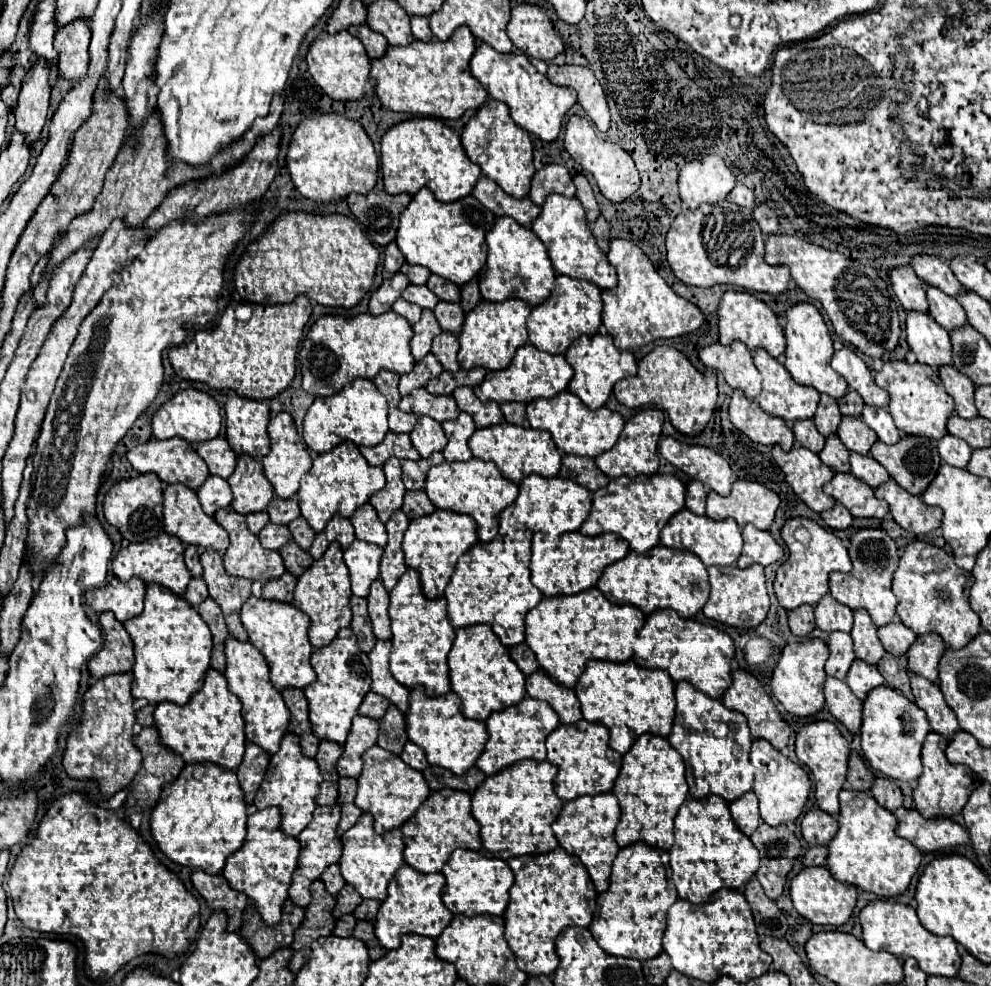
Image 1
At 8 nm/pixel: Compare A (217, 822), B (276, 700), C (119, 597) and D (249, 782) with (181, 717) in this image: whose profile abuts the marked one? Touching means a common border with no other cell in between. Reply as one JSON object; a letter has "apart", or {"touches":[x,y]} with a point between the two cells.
{"A":{"touches":[212,762]},"B":{"touches":[240,702]},"C":"apart","D":{"touches":[242,756]}}

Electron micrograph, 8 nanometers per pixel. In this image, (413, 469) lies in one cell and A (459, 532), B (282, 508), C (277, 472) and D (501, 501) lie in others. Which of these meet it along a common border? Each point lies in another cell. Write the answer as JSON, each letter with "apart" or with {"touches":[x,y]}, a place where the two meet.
{"A":"apart","B":"apart","C":"apart","D":{"touches":[426,477]}}

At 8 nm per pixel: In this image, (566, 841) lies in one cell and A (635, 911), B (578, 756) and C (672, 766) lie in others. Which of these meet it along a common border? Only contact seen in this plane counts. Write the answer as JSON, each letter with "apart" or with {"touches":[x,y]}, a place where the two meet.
{"A":{"touches":[610,873]},"B":{"touches":[588,795]},"C":{"touches":[619,819]}}

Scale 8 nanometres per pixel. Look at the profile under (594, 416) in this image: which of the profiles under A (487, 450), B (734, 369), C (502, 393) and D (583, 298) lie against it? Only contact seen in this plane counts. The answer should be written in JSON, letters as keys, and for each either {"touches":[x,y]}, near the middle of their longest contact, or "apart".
{"A":{"touches":[550,436]},"B":"apart","C":{"touches":[546,397]},"D":"apart"}

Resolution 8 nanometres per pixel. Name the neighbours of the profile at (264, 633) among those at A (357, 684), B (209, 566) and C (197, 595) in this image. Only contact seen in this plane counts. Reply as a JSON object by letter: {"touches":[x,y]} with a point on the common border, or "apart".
{"A":{"touches":[313,669]},"B":{"touches":[240,619]},"C":"apart"}

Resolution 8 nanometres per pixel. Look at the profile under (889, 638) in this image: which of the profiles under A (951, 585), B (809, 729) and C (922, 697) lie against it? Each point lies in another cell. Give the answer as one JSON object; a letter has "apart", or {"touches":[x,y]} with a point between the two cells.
{"A":{"touches":[907,626]},"B":"apart","C":"apart"}

